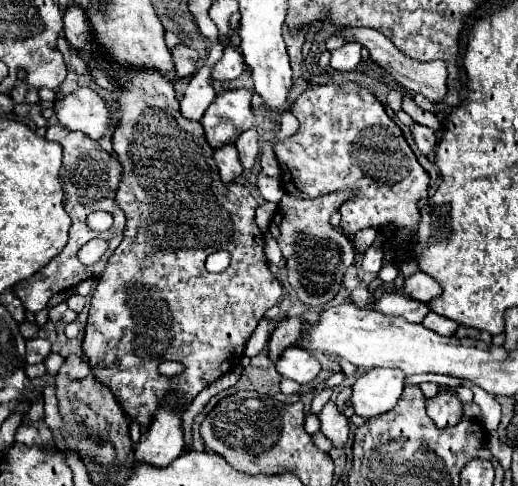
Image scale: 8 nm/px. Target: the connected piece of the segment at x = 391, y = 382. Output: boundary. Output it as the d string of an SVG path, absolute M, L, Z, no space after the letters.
M399 369L365 371L353 385L353 411L369 419L393 409L403 391L403 377L405 375Z

